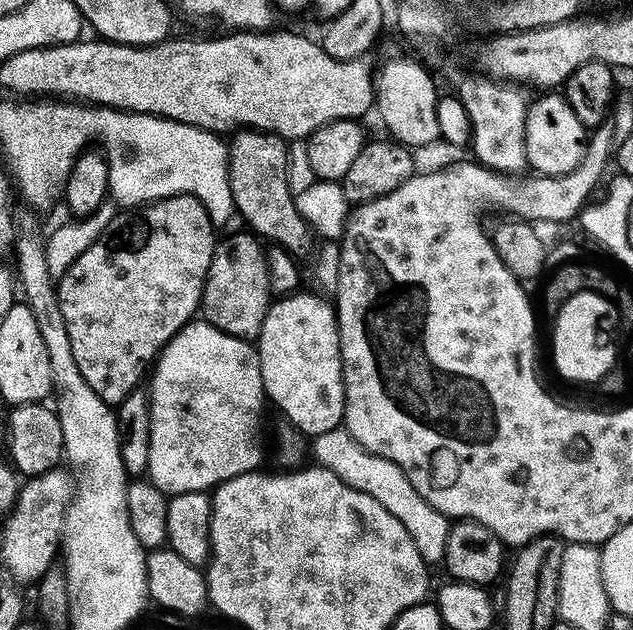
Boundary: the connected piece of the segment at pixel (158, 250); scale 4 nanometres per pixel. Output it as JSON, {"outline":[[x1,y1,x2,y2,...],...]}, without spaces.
{"outline":[[187,192,180,196,170,196,164,200,155,200,151,204,141,204,138,208,119,210,116,211,113,222,109,222,109,226,105,226,105,230,97,238,97,242,93,242,93,246,89,246,89,250,85,250,85,254,81,254,81,258,77,258,77,262,73,262,73,266,69,266,69,270,65,270,65,274,58,277,57,287,59,290,61,318,65,318,65,326,69,330,69,342,73,345,73,356,77,361,77,370,81,370,81,378,85,378,85,382,89,382,89,386,93,386,93,391,105,403,117,406,134,388,140,387,142,380,139,379,143,375,143,379,148,375,153,361,163,351,164,346,185,325,192,323,193,317,200,311,203,288,206,285,206,278,209,274,210,263,213,262,217,243,215,232,217,232,216,225,211,223,205,206,197,197,190,196]]}

